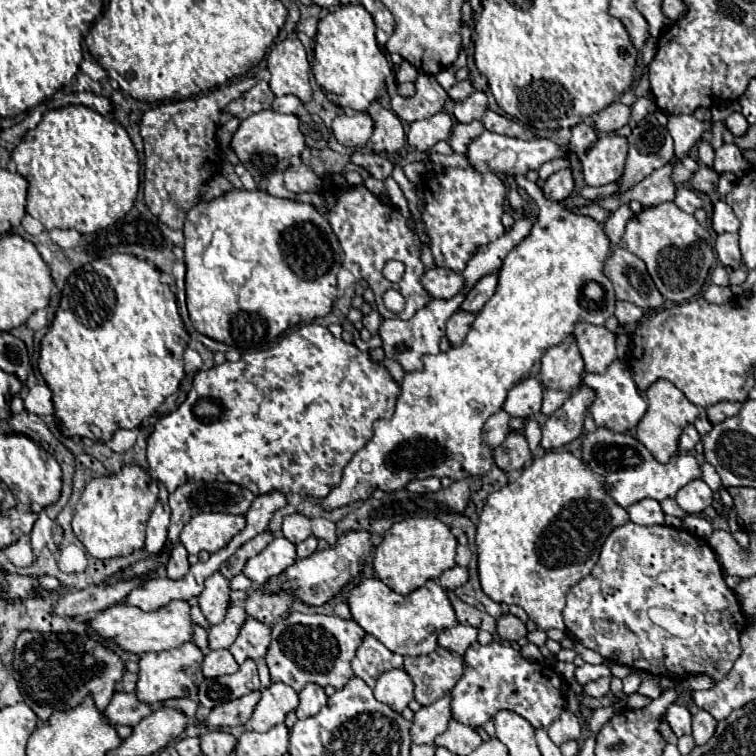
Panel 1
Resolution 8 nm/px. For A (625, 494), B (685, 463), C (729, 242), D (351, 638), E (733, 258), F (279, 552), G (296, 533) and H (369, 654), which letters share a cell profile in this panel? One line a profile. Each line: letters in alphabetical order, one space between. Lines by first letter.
A B
C E
D
F
G
H

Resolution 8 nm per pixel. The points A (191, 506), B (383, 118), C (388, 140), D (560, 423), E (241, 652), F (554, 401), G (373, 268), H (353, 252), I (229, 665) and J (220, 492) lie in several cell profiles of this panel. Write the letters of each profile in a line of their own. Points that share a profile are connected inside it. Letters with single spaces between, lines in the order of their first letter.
A J
B C
D
E
F
G H
I

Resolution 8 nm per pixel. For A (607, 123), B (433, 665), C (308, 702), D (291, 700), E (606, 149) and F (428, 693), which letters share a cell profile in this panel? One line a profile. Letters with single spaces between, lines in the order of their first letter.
A
B F
C
D
E

